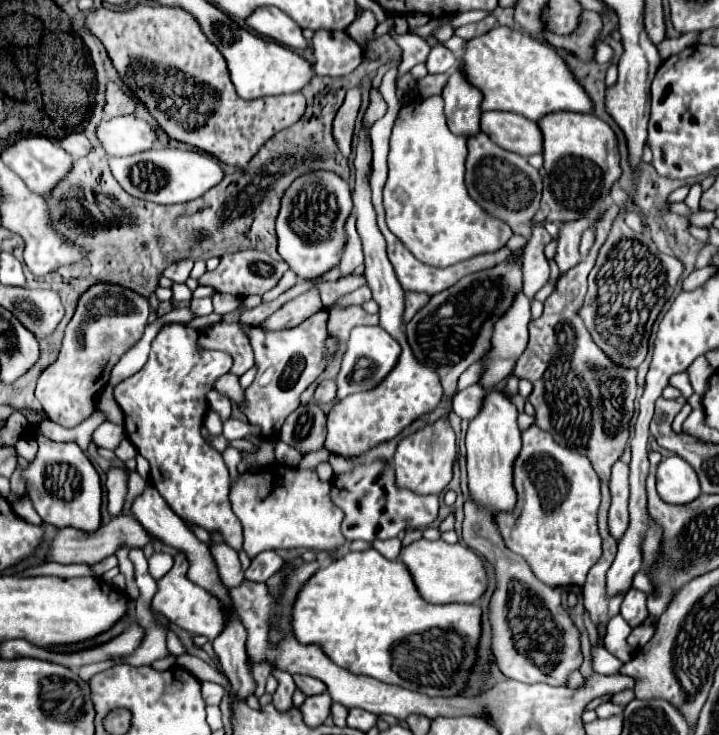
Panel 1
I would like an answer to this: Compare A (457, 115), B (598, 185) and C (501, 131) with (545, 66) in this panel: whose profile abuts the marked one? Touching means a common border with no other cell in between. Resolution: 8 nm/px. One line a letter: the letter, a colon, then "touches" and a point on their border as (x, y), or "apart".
A: touches (473, 86)
B: touches (564, 110)
C: touches (512, 112)

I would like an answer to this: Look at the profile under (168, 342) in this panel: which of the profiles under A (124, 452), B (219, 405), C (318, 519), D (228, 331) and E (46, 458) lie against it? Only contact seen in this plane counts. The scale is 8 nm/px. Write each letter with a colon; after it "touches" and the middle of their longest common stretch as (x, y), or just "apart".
A: touches (132, 444)
B: touches (206, 399)
C: touches (235, 515)
D: touches (214, 349)
E: apart

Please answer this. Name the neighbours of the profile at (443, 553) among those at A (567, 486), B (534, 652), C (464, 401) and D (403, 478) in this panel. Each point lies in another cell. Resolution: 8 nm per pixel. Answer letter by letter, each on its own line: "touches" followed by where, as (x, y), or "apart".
A: apart
B: touches (472, 549)
C: apart
D: apart

